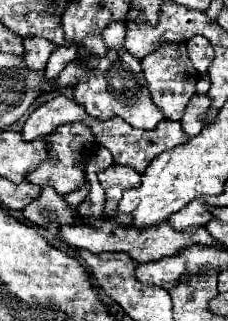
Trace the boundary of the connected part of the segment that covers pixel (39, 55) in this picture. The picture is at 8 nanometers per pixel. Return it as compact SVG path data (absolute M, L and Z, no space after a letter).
M25 38L21 56L29 70L43 72L53 50L57 50L57 46L51 46L51 42L47 42L45 38Z

